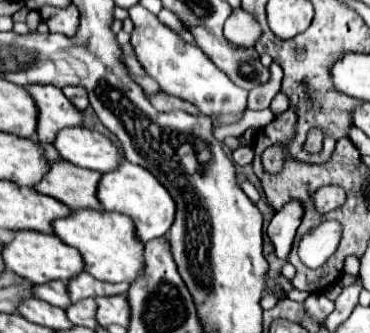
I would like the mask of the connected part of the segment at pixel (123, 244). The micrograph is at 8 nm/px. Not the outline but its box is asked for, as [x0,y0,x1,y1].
[52,209,144,283]

